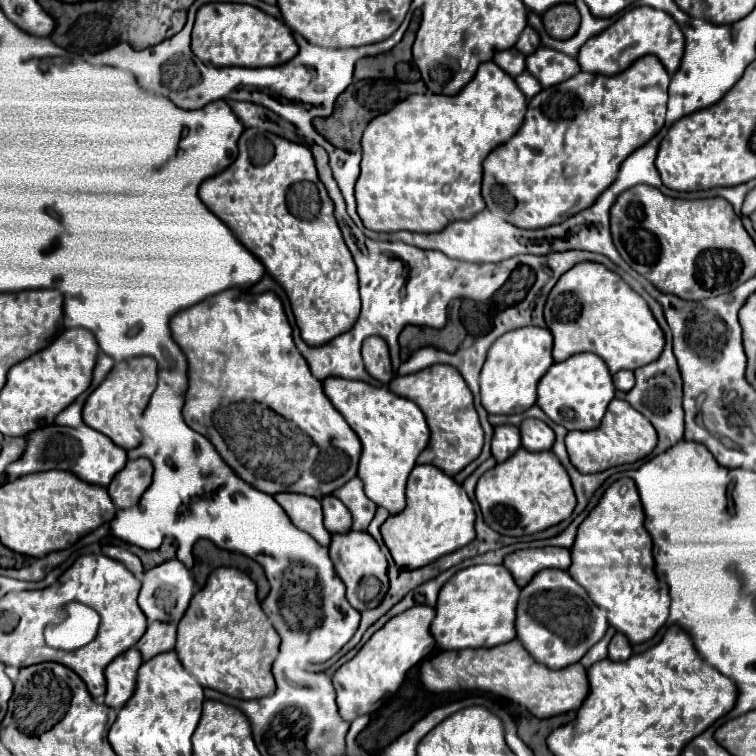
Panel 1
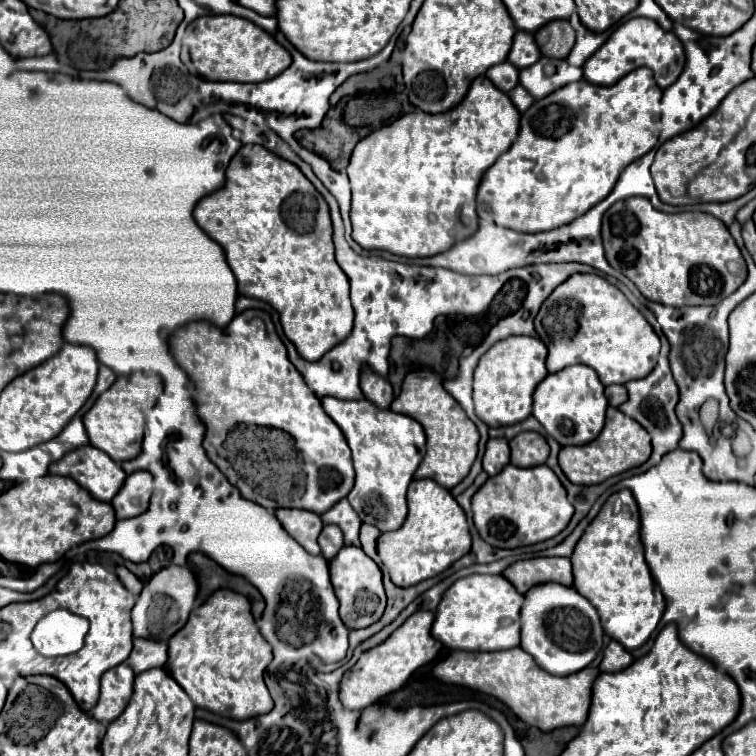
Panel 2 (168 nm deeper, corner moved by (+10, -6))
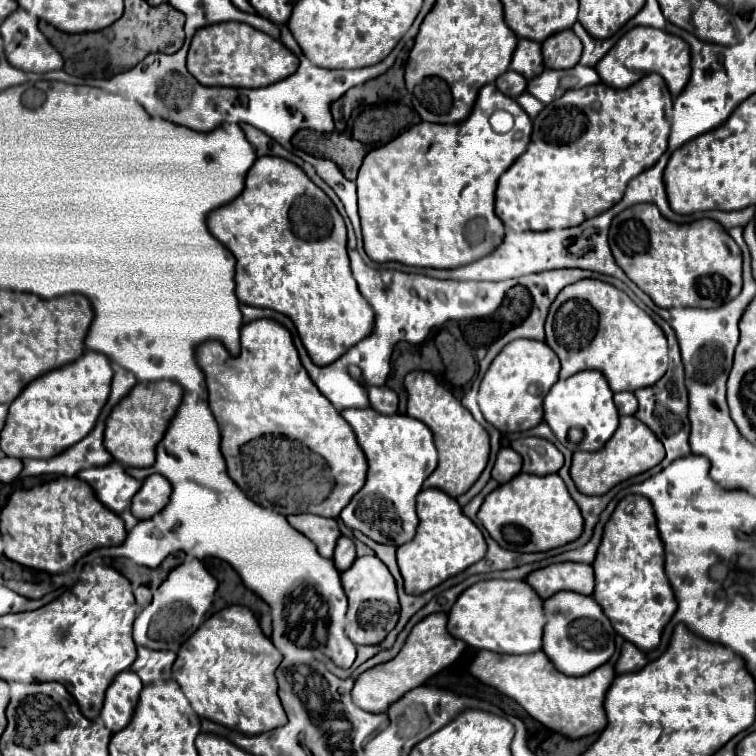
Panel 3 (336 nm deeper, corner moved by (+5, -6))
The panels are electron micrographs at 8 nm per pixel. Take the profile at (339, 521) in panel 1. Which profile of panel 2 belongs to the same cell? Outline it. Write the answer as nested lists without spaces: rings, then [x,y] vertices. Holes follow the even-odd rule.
[[[326,525],[322,529],[322,535],[318,537],[318,543],[320,543],[320,549],[322,549],[322,555],[326,561],[330,561],[332,557],[338,555],[338,551],[344,547],[344,537],[342,537],[342,531],[338,525]]]

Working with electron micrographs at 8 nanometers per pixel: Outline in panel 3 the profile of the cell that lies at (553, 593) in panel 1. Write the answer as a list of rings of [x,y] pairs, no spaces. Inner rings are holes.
[[[561,591],[559,595],[551,595],[551,599],[545,599],[543,603],[547,619],[543,627],[543,653],[549,657],[557,671],[579,677],[609,661],[609,657],[615,653],[615,631],[603,609],[591,595]]]

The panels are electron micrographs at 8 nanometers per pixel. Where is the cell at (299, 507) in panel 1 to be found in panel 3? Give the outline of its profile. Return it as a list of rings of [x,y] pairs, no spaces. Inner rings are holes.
[[[289,515],[287,517],[289,525],[295,527],[299,533],[303,533],[307,539],[311,539],[319,551],[319,555],[331,559],[333,557],[333,547],[337,537],[341,535],[335,519],[325,519],[319,515]]]

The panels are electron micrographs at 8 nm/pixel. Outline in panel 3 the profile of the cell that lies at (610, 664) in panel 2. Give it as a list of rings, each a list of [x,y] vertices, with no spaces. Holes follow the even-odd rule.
[[[625,641],[623,647],[621,647],[621,655],[615,663],[615,673],[621,675],[621,673],[629,673],[629,671],[639,671],[647,665],[647,657],[641,649],[637,649],[633,643]]]

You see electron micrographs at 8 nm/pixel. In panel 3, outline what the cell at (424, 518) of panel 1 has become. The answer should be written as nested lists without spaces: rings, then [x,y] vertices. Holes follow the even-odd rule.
[[[423,489],[417,495],[417,515],[419,515],[417,537],[411,539],[411,543],[405,543],[397,549],[397,563],[403,575],[405,591],[411,595],[425,593],[435,585],[439,585],[441,581],[445,581],[447,577],[461,573],[469,565],[483,559],[487,551],[483,533],[463,513],[459,503],[447,493],[439,489]]]

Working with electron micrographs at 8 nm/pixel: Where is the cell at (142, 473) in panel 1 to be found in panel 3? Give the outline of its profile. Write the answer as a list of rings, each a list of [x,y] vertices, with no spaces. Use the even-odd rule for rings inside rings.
[[[149,475],[143,479],[143,485],[139,489],[139,495],[131,501],[129,511],[137,519],[151,519],[155,513],[159,513],[171,495],[171,485],[163,475]]]

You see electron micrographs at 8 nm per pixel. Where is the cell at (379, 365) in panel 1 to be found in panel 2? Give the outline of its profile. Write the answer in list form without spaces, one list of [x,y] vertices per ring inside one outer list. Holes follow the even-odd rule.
[[[364,371],[364,375],[362,375],[362,391],[364,391],[366,399],[370,399],[380,409],[390,409],[390,405],[394,401],[392,385],[384,377],[374,375],[372,371]]]

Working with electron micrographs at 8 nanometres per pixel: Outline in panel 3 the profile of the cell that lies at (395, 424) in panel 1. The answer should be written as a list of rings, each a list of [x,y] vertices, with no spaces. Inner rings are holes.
[[[371,407],[345,409],[341,415],[353,427],[369,469],[365,485],[353,495],[339,517],[347,527],[365,533],[377,543],[399,547],[415,537],[419,523],[415,513],[415,495],[437,467],[437,449],[433,445],[431,429],[409,415],[383,415]]]

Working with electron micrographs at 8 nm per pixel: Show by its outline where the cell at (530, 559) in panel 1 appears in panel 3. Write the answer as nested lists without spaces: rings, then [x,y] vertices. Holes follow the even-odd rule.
[[[553,563],[533,571],[525,579],[541,599],[565,589],[583,595],[593,593],[593,567],[587,563]]]

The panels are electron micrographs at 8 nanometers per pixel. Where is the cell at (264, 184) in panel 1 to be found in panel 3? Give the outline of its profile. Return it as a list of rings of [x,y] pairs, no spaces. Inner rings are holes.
[[[273,155],[259,157],[247,171],[245,191],[239,193],[235,201],[213,209],[207,215],[207,227],[237,259],[235,281],[239,301],[253,307],[269,307],[287,315],[315,365],[333,363],[371,331],[373,311],[359,293],[349,269],[343,217],[333,201],[295,163]]]

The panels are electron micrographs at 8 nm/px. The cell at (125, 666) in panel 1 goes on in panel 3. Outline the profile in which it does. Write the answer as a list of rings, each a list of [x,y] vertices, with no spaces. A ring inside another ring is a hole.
[[[131,669],[123,671],[115,677],[111,687],[107,689],[105,705],[99,715],[109,731],[117,733],[131,721],[141,687],[143,687],[143,683],[141,683],[139,675],[135,675]]]

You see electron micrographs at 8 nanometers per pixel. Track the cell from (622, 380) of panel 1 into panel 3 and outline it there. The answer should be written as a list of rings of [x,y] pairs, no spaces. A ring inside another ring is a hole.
[[[629,391],[615,393],[615,405],[619,409],[619,415],[633,415],[637,411],[637,399]]]

